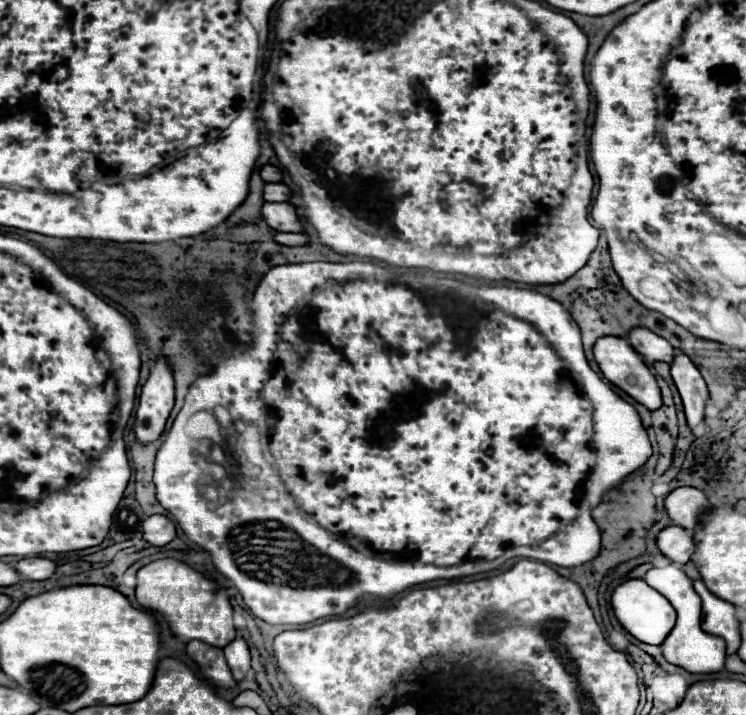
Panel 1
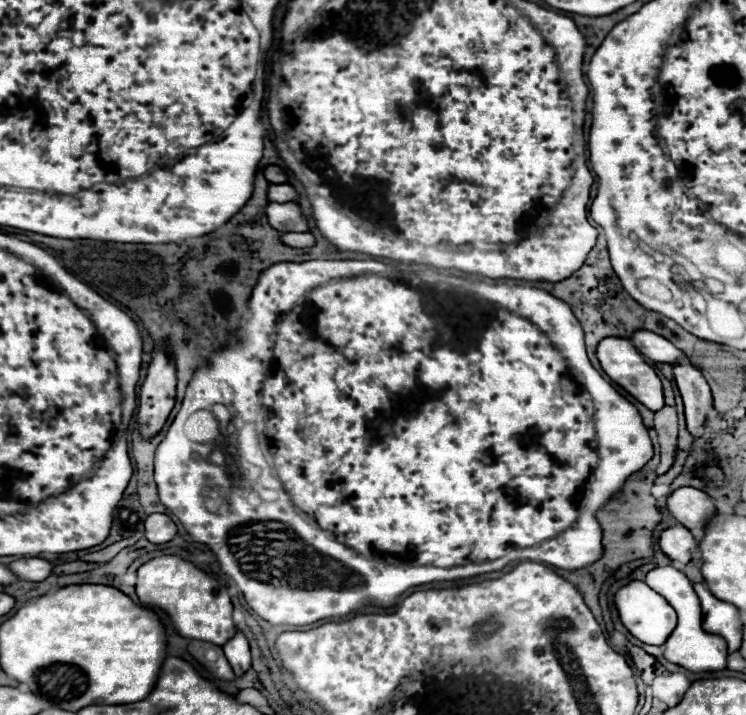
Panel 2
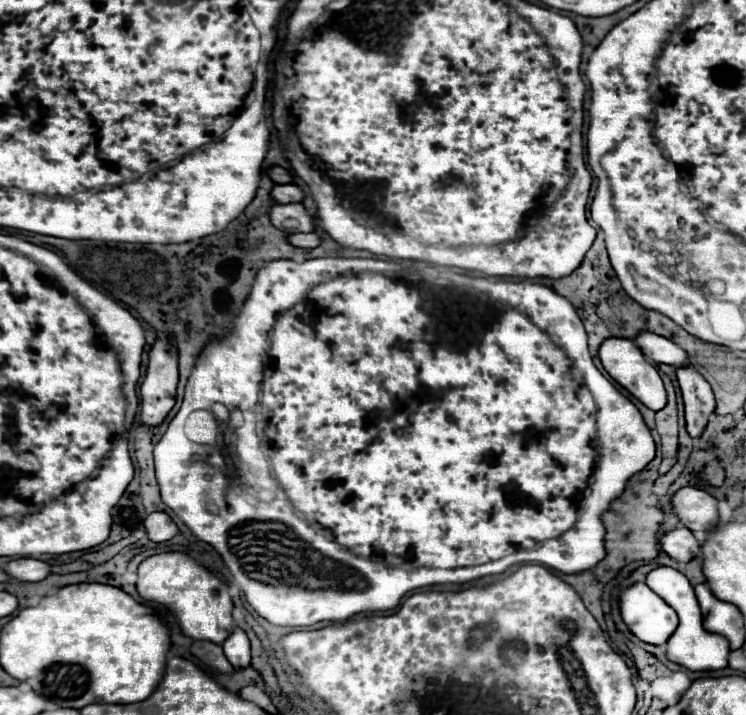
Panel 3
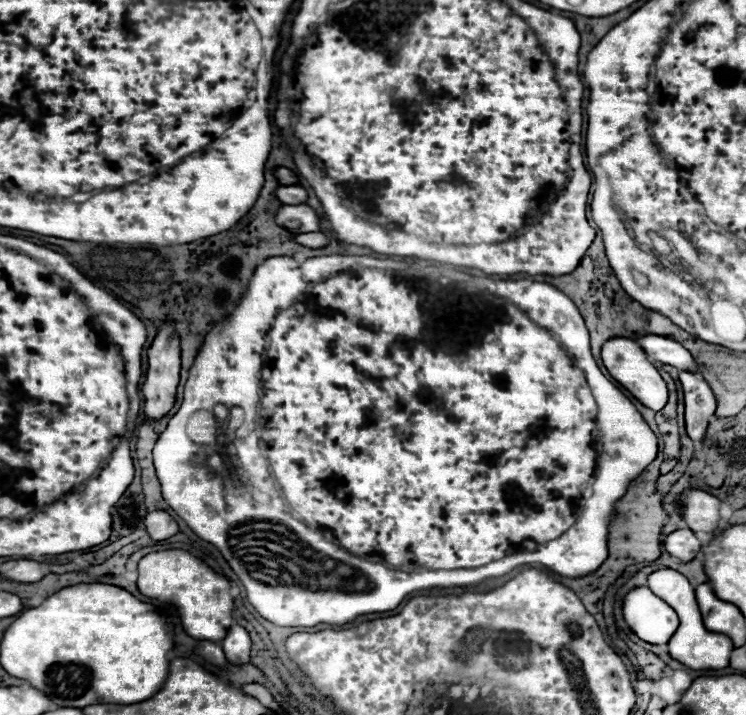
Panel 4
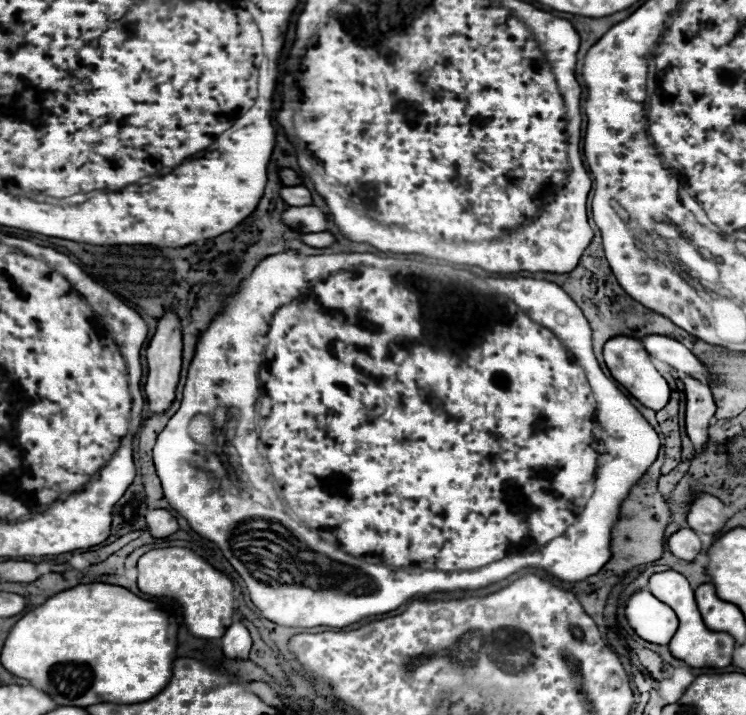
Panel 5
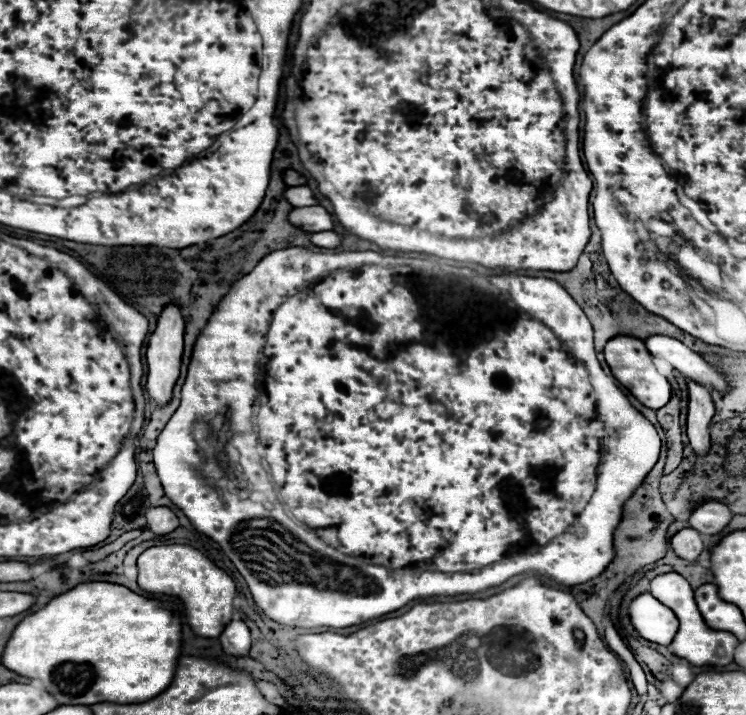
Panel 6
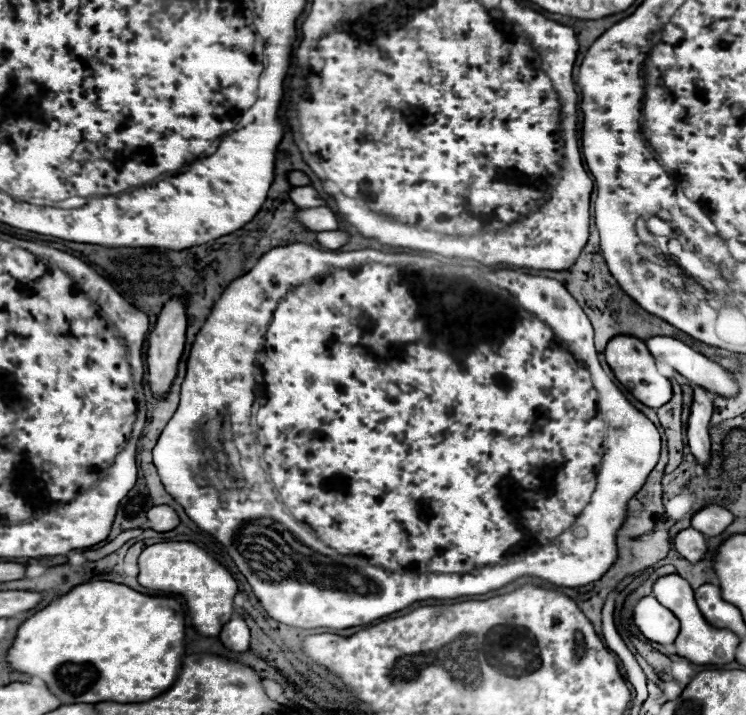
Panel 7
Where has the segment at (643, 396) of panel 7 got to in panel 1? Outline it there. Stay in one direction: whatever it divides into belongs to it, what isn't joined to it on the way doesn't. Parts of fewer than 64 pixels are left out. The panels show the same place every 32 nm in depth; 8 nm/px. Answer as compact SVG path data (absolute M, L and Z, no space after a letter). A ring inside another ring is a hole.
M604 336L598 338L594 344L594 358L602 370L602 374L618 388L622 388L628 396L632 396L636 402L644 404L648 410L660 408L662 406L662 396L660 396L660 388L658 388L658 380L654 378L654 374L650 372L650 368L644 364L642 356L622 338L616 336Z

